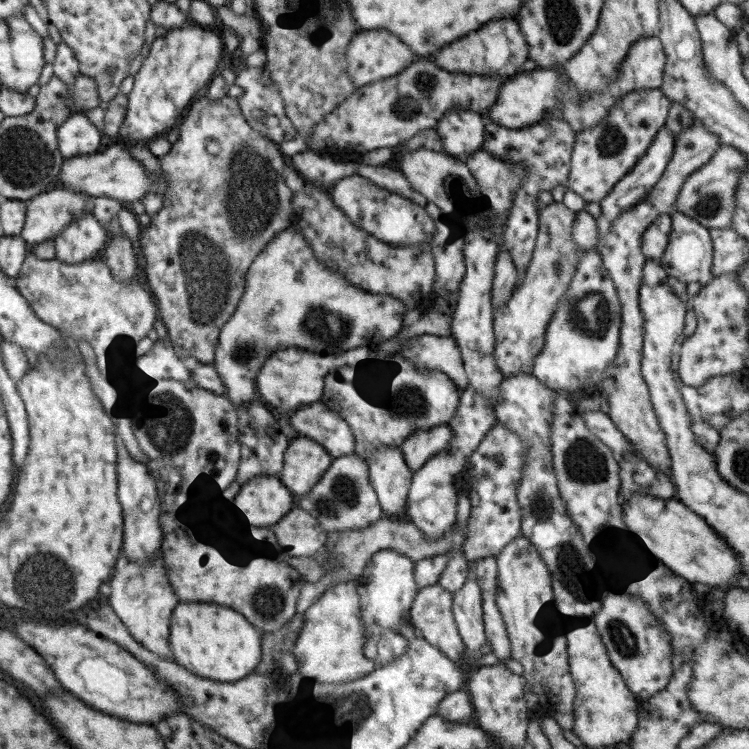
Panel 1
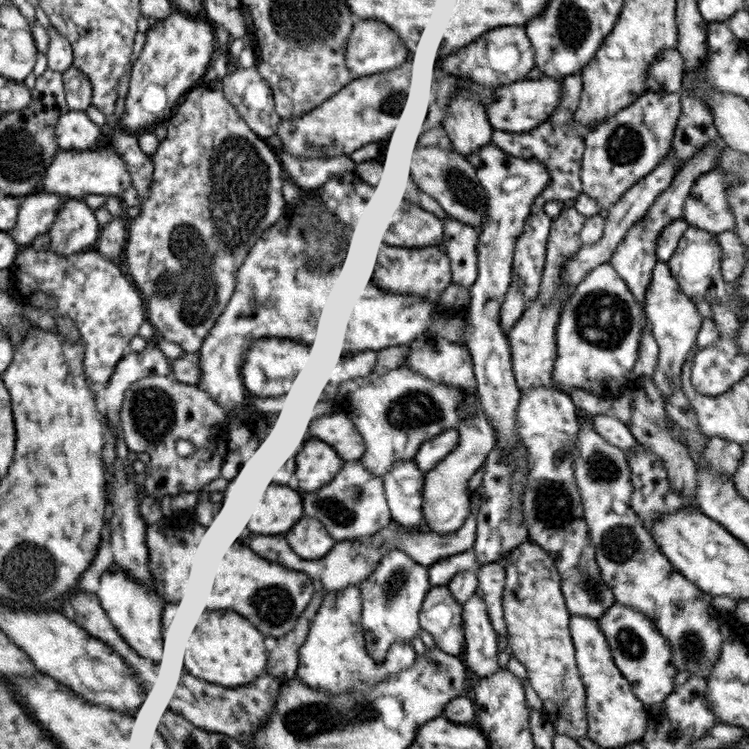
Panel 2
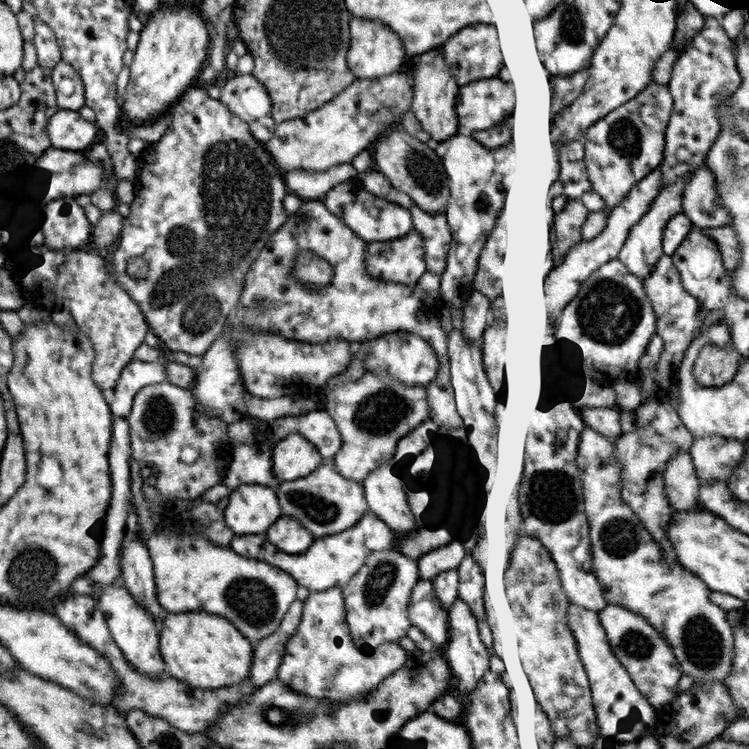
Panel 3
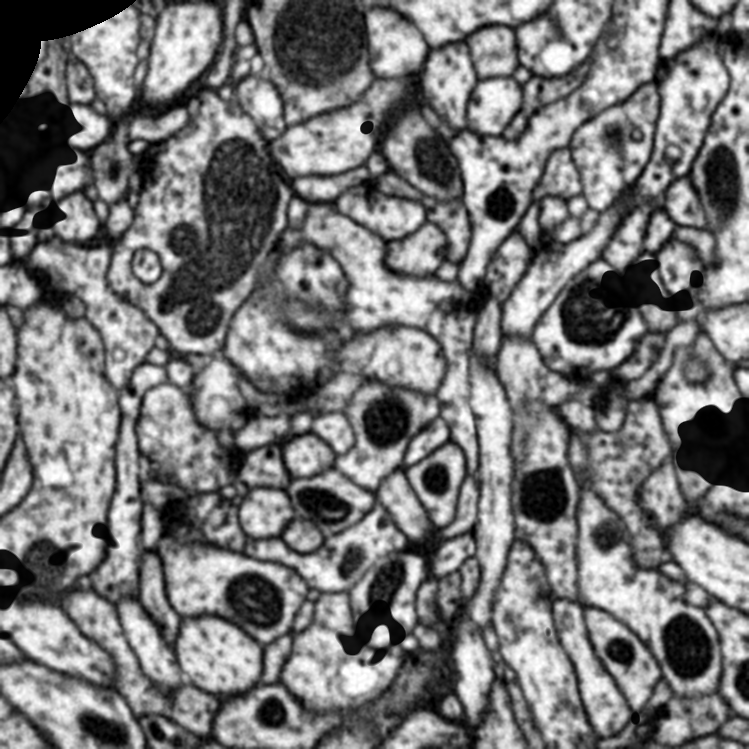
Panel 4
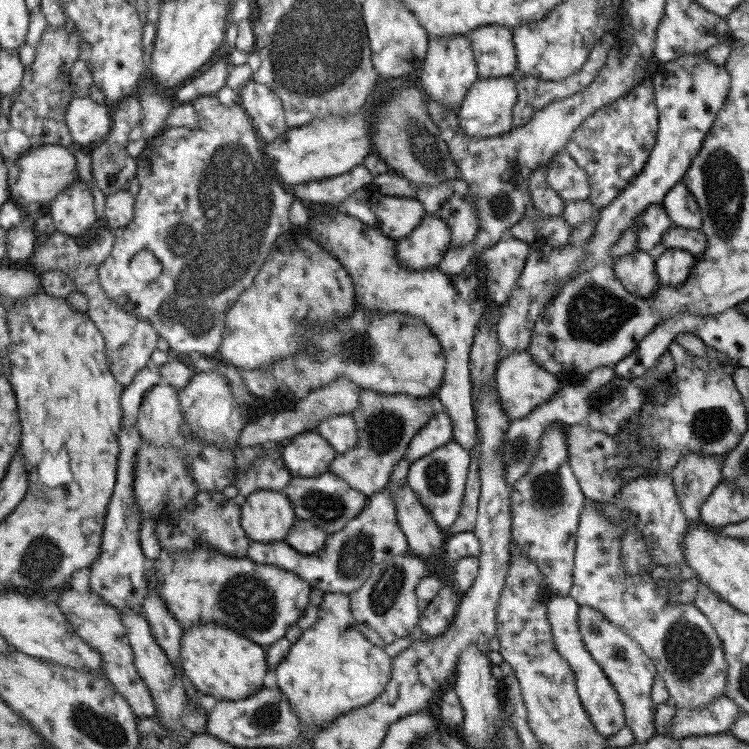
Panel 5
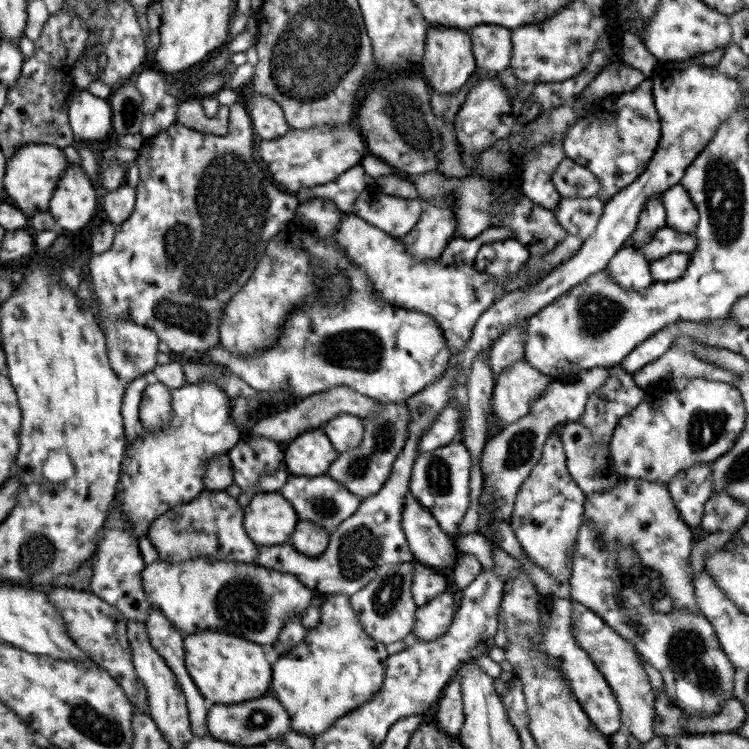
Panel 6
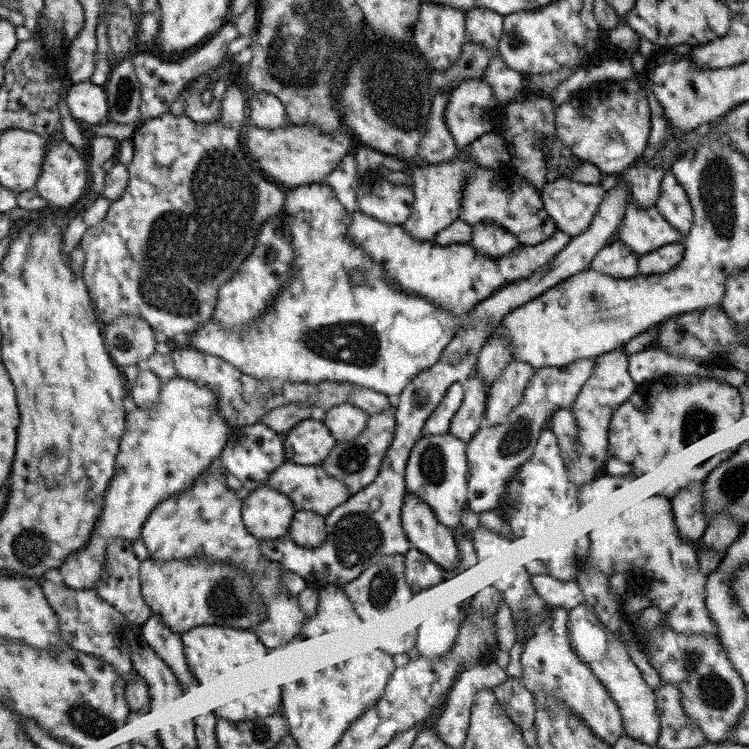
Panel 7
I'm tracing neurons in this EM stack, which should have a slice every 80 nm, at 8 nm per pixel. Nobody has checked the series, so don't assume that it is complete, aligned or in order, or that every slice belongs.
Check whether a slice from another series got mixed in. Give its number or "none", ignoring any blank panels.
none

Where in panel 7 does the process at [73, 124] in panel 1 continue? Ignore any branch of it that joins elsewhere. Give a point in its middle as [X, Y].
[86, 102]

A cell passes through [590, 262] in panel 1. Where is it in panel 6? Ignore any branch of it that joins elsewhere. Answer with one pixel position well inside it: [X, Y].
[597, 324]

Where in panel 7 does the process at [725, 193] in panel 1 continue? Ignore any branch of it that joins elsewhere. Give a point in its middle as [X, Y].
[672, 203]

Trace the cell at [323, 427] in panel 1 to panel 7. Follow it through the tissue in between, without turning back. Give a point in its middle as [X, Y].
[346, 423]

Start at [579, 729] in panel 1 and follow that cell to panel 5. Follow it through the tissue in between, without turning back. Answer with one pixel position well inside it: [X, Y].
[599, 700]

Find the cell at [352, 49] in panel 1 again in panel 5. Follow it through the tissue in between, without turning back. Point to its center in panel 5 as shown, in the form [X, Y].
[399, 47]

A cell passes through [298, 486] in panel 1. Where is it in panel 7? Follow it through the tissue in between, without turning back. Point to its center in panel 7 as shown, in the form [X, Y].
[309, 443]

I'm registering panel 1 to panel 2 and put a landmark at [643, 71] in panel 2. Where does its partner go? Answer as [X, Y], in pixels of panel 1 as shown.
[629, 65]

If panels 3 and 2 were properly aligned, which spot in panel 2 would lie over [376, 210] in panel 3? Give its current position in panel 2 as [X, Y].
[401, 215]

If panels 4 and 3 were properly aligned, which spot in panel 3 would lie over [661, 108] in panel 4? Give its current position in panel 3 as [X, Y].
[670, 108]

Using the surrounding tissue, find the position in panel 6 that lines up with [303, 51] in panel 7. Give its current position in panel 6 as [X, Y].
[309, 64]

